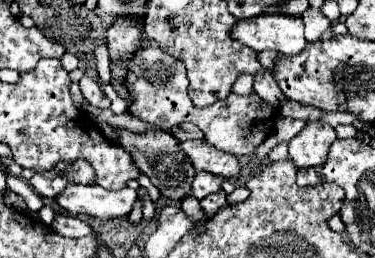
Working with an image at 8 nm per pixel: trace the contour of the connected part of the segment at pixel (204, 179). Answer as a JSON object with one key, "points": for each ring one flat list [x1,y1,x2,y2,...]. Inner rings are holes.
{"points":[[198,172,194,182,192,182,192,188,190,188,190,196,202,200,206,198,208,194,214,194,214,192,220,192,222,188,222,178,220,176,214,176,210,172]]}

